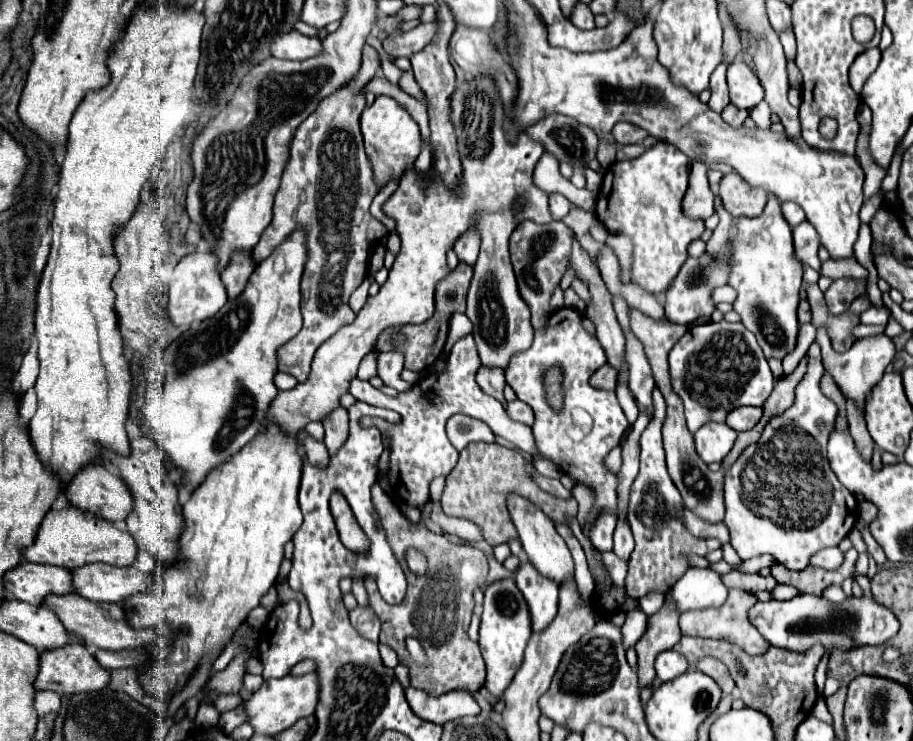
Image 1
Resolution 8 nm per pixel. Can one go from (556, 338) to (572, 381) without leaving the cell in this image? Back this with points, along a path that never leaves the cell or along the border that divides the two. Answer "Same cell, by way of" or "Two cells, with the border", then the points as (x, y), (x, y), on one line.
Same cell, by way of (574, 356)

